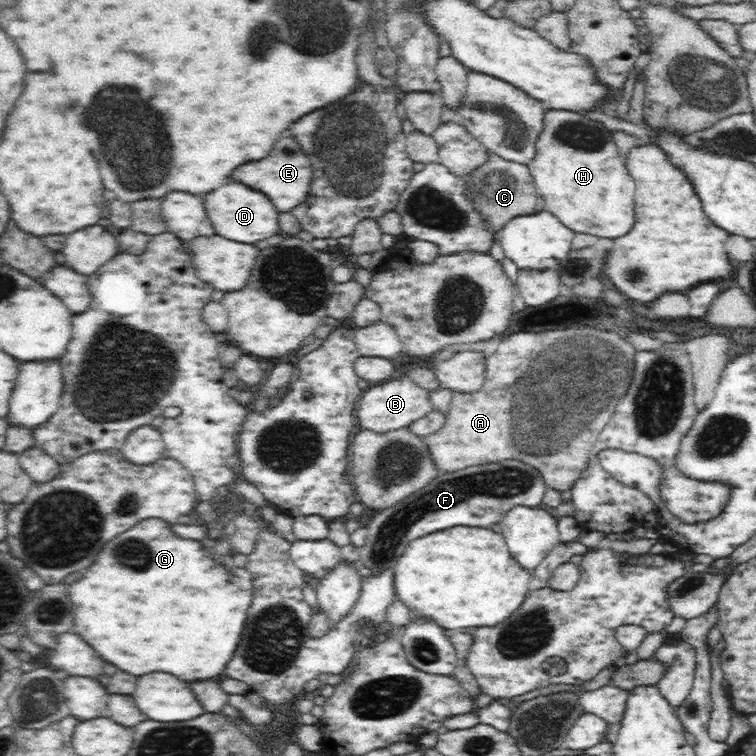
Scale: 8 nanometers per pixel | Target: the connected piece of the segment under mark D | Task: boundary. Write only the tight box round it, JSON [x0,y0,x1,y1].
[202,182,281,244]

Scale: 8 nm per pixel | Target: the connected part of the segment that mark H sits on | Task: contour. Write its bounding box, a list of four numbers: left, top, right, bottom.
[528,109,636,241]

